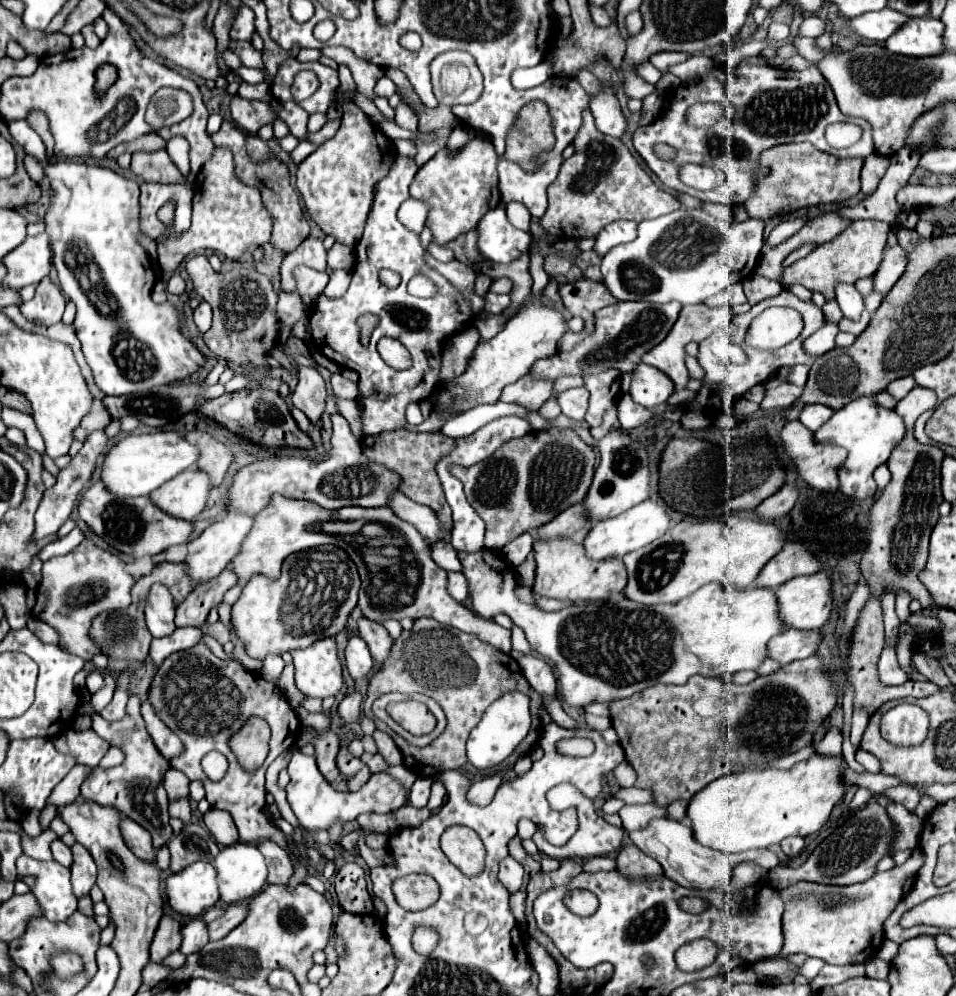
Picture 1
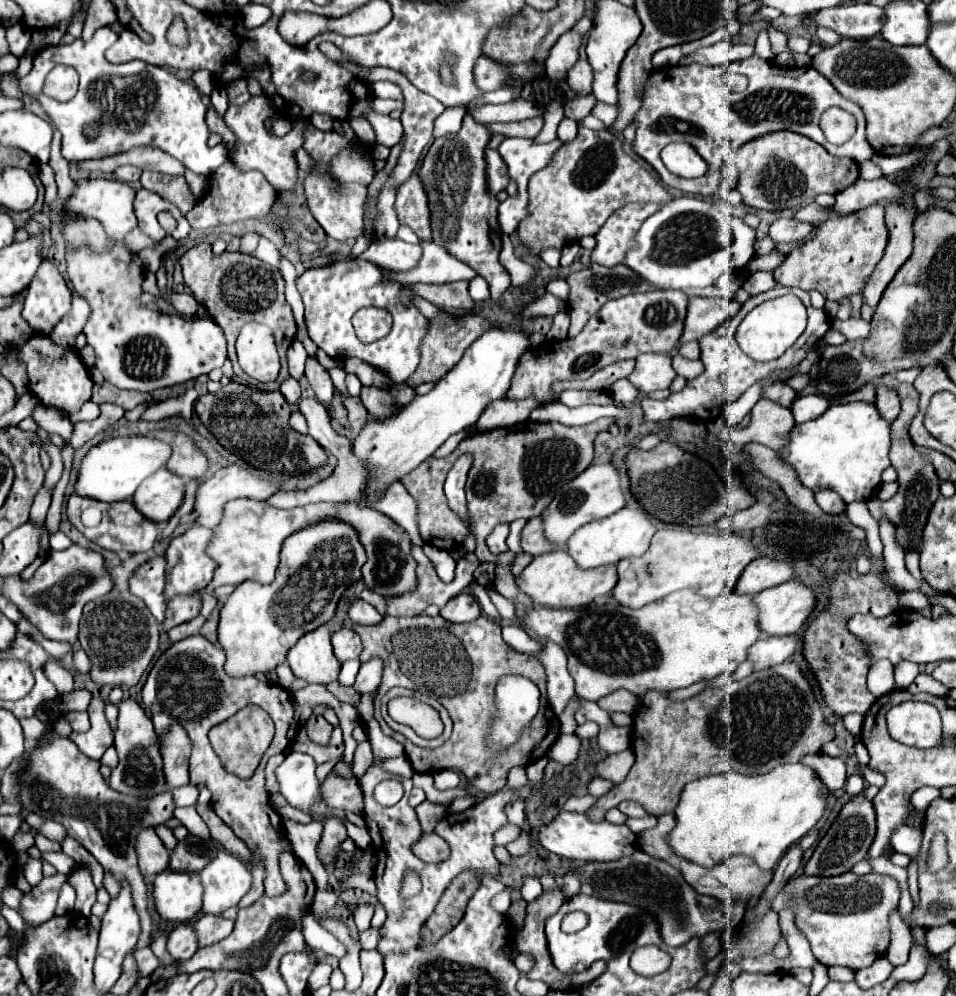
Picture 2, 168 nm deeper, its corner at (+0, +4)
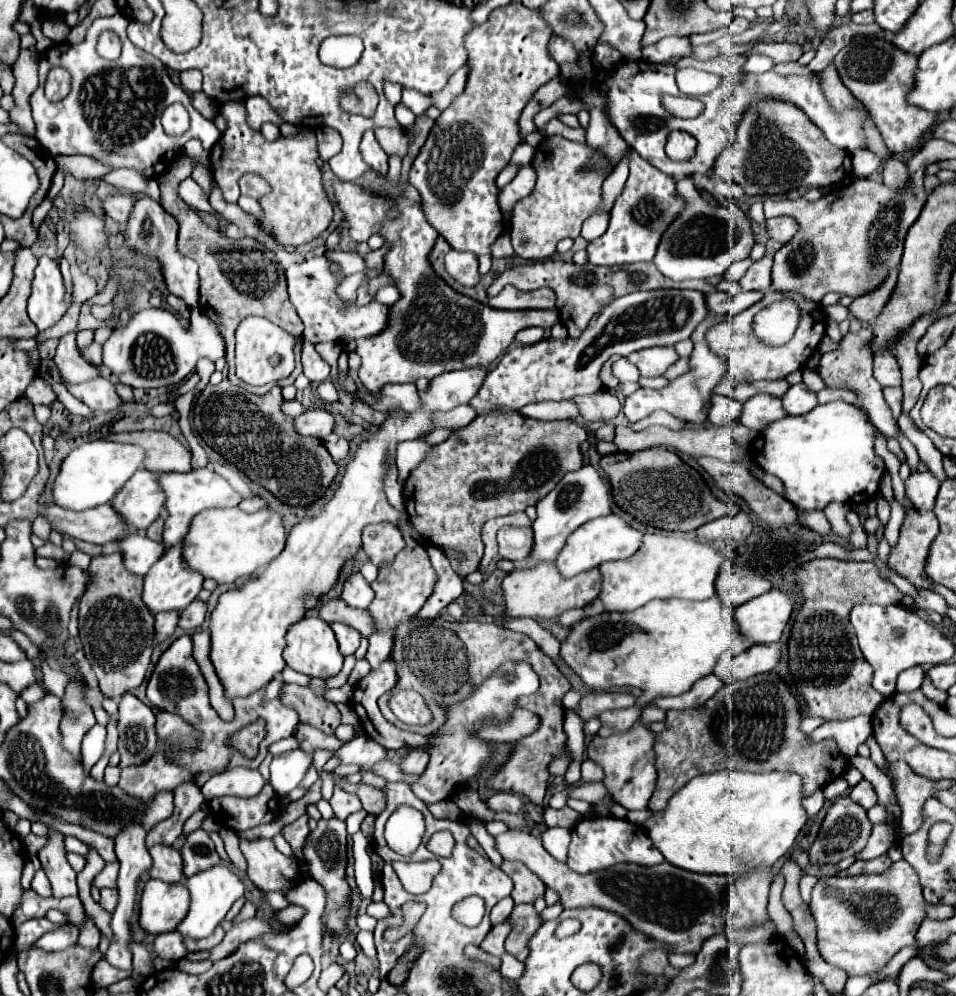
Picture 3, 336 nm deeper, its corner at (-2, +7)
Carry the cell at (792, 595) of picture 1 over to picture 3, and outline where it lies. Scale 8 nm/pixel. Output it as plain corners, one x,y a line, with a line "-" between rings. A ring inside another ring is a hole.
772,588
736,608
732,612
732,620
746,638
746,646
772,644
780,640
792,610
794,602
782,590

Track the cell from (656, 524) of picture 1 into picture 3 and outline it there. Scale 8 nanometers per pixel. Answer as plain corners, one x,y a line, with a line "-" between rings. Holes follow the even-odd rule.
608,514
608,516
600,516
592,522
582,524
578,530
574,530
568,536
568,542
564,544
564,548
560,550
558,558
556,558
556,568
564,578
572,578
580,572
592,570
596,566
600,566
602,562
608,560
624,560
628,556
632,556
642,542
642,532
638,532
636,528
632,528
624,518
620,518
618,514

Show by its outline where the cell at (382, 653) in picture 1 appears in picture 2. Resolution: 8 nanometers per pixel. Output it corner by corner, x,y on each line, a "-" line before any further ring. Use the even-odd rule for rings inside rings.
354,599
350,603
348,617
354,625
380,625
382,623
382,615
370,603
362,599

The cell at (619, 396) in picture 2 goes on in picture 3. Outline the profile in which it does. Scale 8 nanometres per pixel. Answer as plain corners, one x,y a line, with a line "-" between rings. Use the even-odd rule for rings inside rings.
624,356
622,358
618,358
616,362
614,362
614,374
618,376
618,380
624,384
624,382
638,382
638,370
636,370
636,366
632,366

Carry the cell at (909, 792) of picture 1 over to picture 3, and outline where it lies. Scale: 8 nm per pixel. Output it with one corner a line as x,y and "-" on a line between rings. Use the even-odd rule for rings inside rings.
877,803
870,810
868,810
868,818
873,825
878,823
885,823
887,821
887,813
885,807

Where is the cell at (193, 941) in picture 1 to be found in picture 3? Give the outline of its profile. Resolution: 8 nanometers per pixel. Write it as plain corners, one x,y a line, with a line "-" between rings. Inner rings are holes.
166,932
156,936
154,940
154,954
162,960
170,960
170,962
178,962
182,960
188,952
184,946
184,938
178,932

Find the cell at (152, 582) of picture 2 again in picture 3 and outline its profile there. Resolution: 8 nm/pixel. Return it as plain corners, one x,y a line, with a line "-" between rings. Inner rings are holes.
128,532
116,544
120,546
120,552
122,552
122,558
124,558
124,566
134,574
146,574
150,570
150,566
156,560
160,560
160,556
162,556
162,544
150,540
144,534

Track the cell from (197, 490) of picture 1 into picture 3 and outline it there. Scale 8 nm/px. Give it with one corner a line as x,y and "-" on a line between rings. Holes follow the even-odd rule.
140,468
120,488
112,506
134,530
146,530
164,508
164,494
152,472

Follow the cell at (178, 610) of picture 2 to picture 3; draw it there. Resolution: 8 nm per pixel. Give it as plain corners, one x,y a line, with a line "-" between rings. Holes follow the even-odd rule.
160,612
154,618
156,618
156,624
154,624
156,640
164,642
166,638
170,638
174,634
178,618
180,618
180,612

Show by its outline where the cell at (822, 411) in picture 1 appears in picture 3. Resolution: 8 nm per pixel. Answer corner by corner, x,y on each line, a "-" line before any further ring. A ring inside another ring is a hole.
802,382
790,386
788,392
784,394
784,400
782,400
782,406
784,406
784,410
786,410
790,416
806,414
806,412
810,412
816,404
818,404
816,394
814,394
812,390
808,390
806,384
802,384

